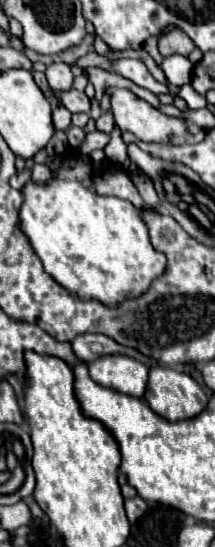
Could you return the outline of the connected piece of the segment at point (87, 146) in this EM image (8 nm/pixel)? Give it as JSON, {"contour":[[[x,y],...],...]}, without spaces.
{"contour":[[[92,132],[92,134],[86,134],[84,142],[80,144],[80,152],[82,154],[90,154],[90,152],[96,152],[96,150],[104,150],[104,146],[108,144],[110,140],[110,134],[104,132]]]}

